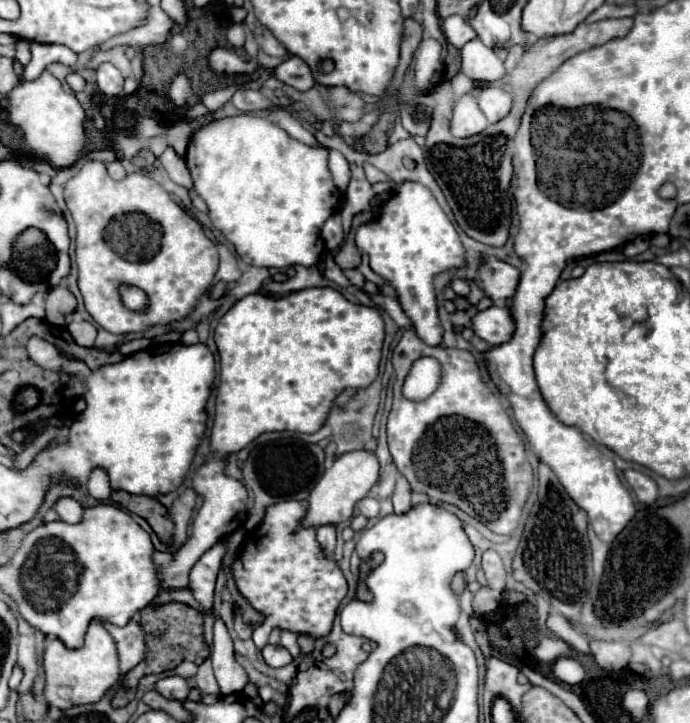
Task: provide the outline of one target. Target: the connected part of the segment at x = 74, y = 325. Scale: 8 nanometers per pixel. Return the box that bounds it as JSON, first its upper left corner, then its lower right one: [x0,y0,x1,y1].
[67,318,97,348]

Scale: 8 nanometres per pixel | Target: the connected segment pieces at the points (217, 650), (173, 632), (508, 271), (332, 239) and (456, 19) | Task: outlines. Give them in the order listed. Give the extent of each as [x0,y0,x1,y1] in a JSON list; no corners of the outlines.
[[211,618,249,696],[127,602,209,682],[479,256,521,302],[321,212,343,250],[443,16,477,48]]

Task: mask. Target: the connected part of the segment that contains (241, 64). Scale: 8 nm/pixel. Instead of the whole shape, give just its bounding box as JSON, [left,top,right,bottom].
[209,48,257,74]

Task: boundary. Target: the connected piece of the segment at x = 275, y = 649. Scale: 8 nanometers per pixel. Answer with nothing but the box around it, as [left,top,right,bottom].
[261,644,293,668]

